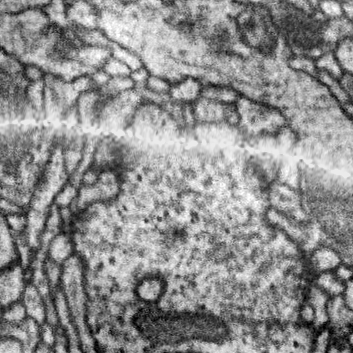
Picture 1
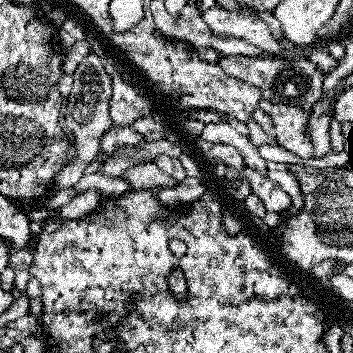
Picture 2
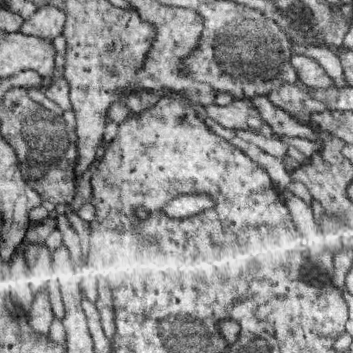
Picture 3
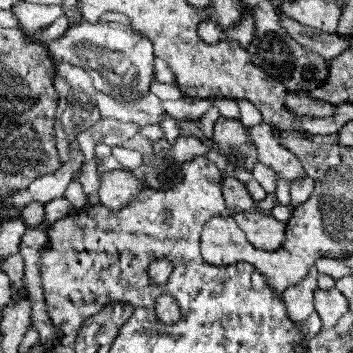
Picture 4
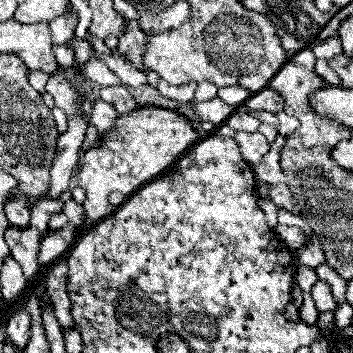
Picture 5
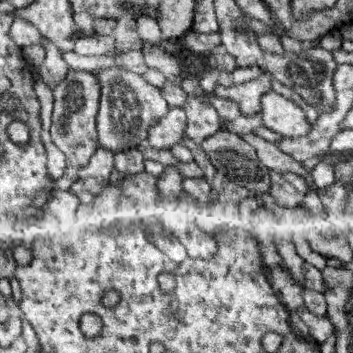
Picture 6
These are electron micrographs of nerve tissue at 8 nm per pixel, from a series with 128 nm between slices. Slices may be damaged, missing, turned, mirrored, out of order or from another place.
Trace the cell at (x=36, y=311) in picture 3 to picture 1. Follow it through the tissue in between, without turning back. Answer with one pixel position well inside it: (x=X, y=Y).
(x=16, y=315)

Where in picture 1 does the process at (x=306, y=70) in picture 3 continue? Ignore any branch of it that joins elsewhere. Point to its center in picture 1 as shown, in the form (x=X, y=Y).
(x=299, y=63)

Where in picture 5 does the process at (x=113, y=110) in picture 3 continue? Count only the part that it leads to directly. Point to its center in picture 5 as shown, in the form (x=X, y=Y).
(x=119, y=96)

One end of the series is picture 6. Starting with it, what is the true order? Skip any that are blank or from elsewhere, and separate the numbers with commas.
6, 2, 4, 1, 5, 3

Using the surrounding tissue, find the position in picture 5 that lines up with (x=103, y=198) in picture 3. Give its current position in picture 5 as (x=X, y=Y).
(x=87, y=187)

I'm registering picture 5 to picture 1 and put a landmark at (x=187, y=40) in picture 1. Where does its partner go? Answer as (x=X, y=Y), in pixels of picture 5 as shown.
(x=204, y=49)

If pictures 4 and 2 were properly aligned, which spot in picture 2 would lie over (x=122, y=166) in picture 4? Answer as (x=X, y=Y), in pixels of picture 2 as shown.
(x=134, y=147)

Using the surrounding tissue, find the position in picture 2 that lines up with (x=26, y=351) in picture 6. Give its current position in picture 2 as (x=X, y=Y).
(x=29, y=341)

